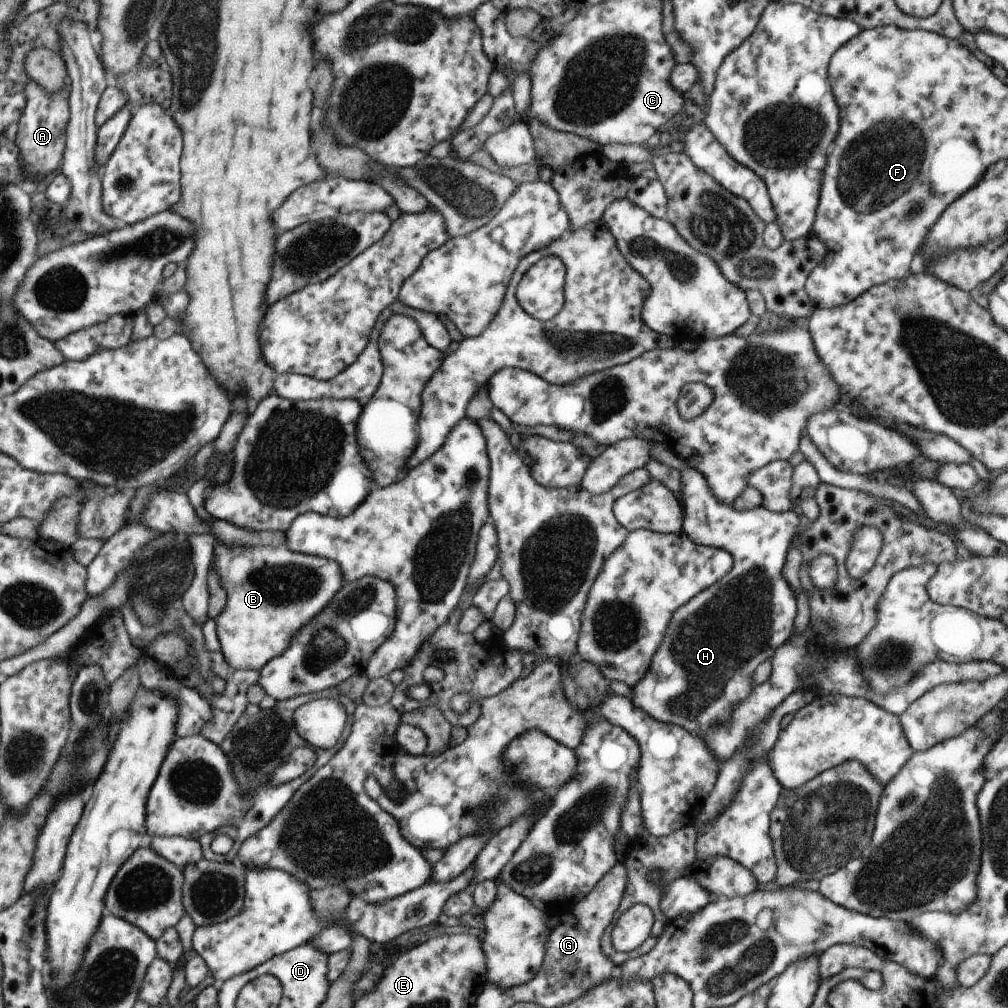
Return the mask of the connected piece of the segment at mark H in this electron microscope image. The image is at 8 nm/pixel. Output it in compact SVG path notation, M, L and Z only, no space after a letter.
M687 466L680 472L679 492L683 502L681 532L694 544L729 552L733 560L732 568L715 584L695 594L671 614L665 636L649 662L647 674L629 688L629 700L633 708L643 710L653 720L681 726L692 736L700 738L711 724L729 722L731 706L747 698L755 686L751 676L756 667L765 660L769 661L773 650L776 651L792 634L793 618L796 616L795 596L791 586L781 576L781 569L803 519L798 511L777 513L761 506L750 510L733 510L732 506L719 504L711 496L701 472Z

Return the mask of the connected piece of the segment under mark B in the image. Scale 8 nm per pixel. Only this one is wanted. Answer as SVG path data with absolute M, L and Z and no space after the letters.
M213 544L213 570L217 574L219 591L222 594L221 609L217 616L216 633L220 652L225 663L235 670L259 671L261 666L285 652L289 640L301 626L305 626L311 618L315 618L325 604L333 598L333 594L341 588L343 578L337 562L289 552L286 546L249 546L249 548L229 548L225 544Z

